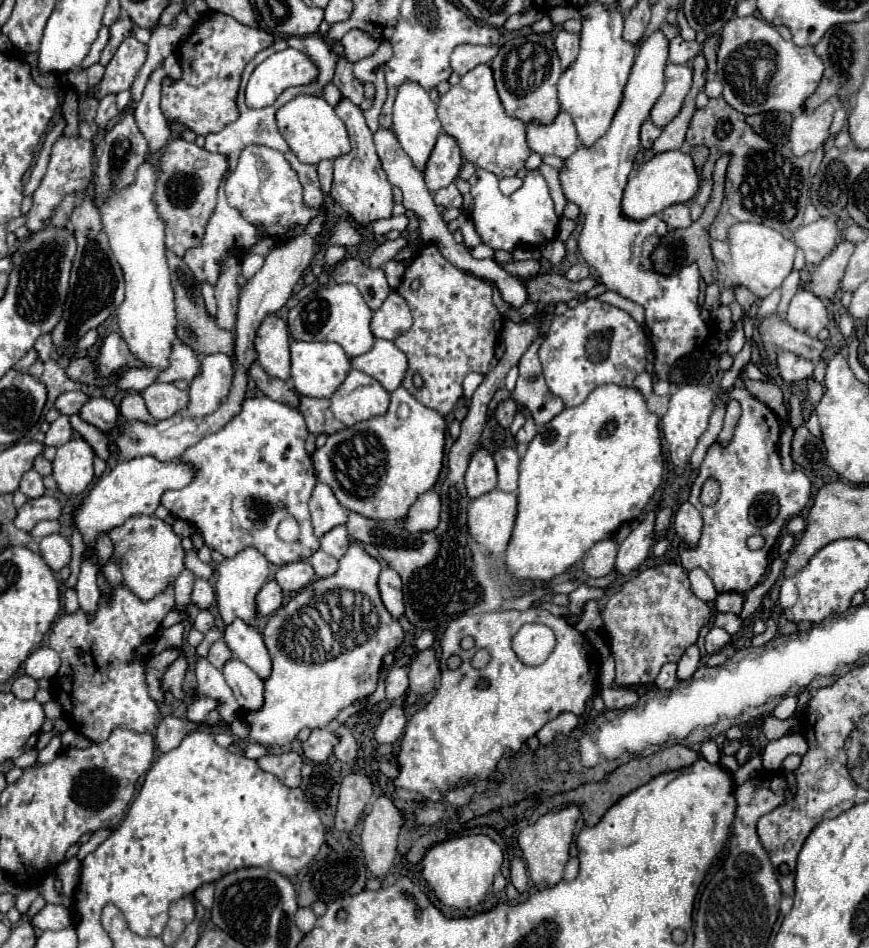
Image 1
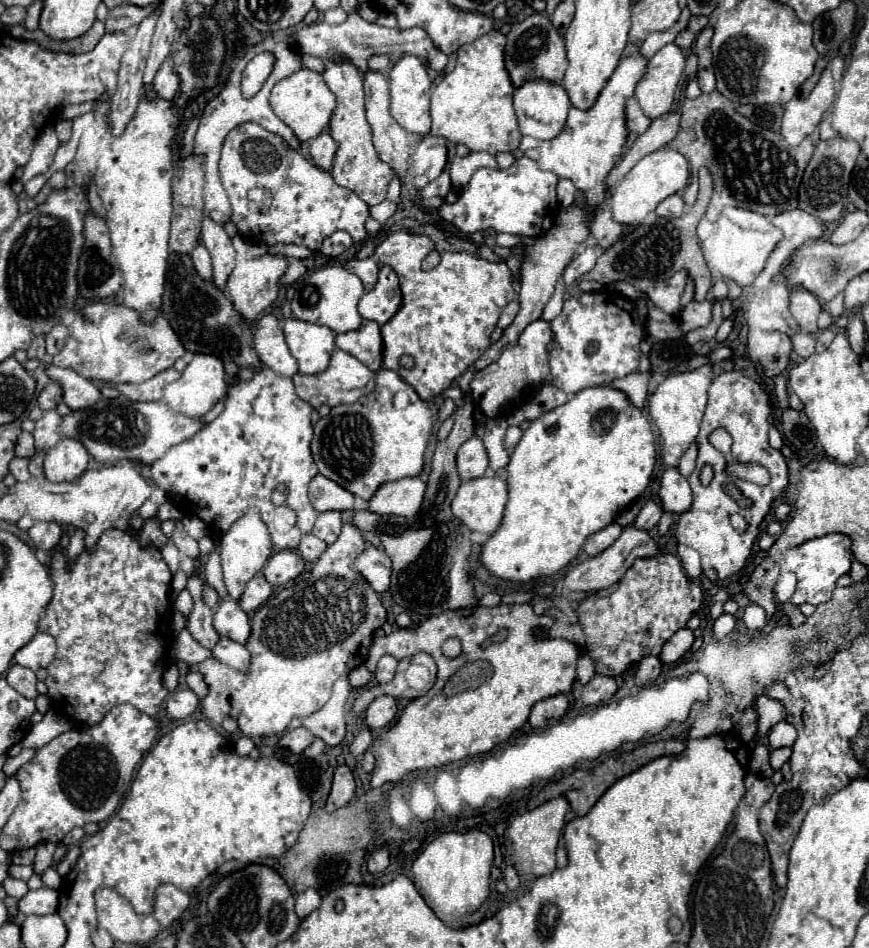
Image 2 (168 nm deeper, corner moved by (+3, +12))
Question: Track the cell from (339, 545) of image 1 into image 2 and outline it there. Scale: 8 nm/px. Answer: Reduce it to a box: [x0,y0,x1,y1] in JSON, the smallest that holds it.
[313,512,341,544]

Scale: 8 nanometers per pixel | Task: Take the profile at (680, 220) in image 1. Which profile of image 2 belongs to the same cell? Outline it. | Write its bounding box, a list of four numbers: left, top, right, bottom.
[655,194,685,218]

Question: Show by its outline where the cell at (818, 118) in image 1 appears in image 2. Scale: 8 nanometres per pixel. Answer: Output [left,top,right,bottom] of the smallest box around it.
[781,68,835,146]

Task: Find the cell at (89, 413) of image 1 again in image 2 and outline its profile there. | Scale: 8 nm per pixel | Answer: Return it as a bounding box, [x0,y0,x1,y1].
[47,364,101,410]

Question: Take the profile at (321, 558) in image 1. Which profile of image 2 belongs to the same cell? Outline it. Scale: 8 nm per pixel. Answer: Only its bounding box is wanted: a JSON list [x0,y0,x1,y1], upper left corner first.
[299,534,327,562]

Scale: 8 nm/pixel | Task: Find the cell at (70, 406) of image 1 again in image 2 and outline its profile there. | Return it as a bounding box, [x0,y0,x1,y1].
[39,382,63,410]

